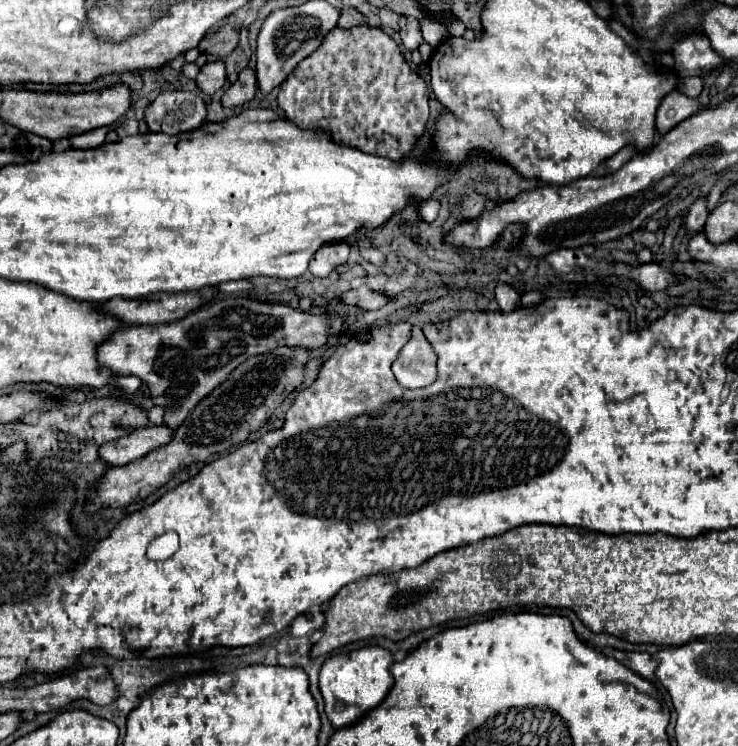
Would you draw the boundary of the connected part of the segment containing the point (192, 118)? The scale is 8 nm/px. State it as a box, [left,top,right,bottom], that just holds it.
[146,92,206,134]

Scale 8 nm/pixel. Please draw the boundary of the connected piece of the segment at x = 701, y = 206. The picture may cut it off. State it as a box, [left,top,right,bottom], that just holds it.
[684,200,708,232]

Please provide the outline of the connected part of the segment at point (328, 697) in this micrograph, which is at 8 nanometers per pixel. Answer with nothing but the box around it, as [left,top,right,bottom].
[320,646,394,728]

